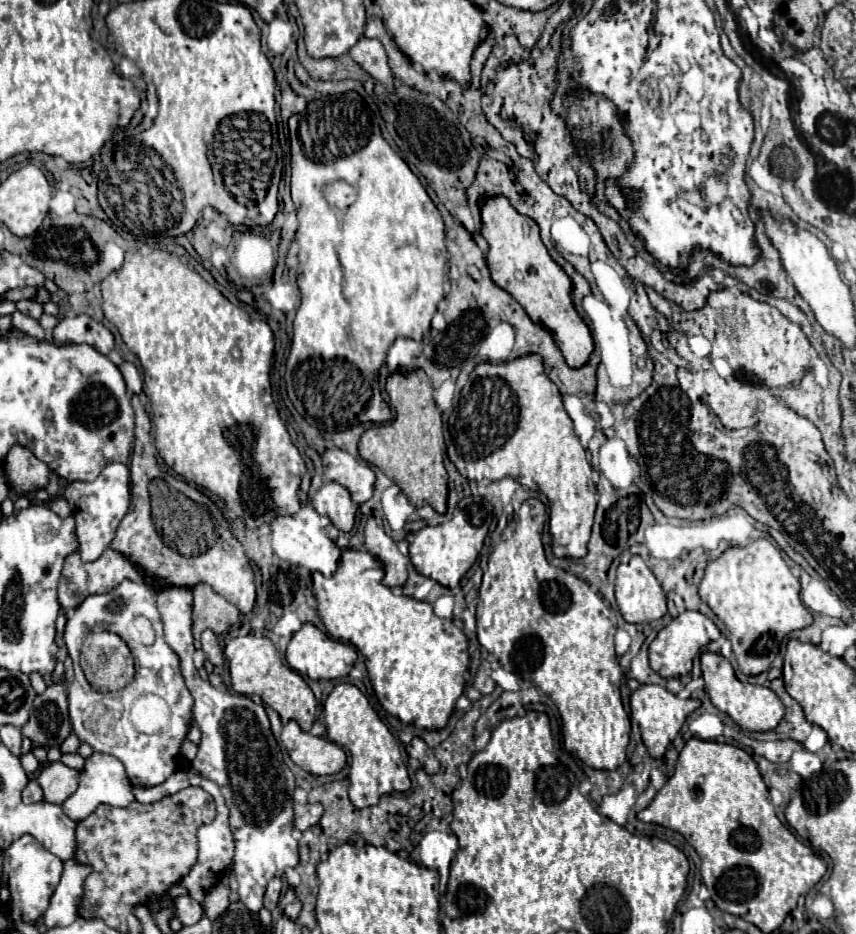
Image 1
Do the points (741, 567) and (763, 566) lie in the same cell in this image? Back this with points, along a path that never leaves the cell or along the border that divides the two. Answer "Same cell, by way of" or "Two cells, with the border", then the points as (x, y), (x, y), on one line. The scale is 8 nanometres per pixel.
Same cell, by way of (752, 570)

